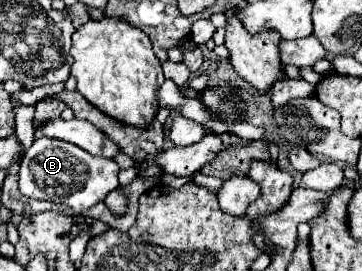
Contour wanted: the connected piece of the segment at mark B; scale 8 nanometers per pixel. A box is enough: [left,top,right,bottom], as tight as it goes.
[19,137,119,213]

